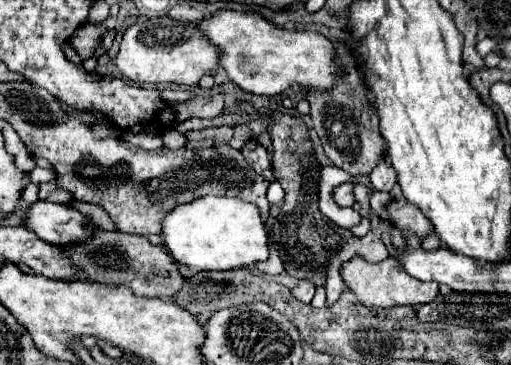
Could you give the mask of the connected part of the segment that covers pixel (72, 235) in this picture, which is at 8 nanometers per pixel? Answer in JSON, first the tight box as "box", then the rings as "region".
{"box":[23,200,97,246],"region":[[[41,200],[29,206],[23,218],[23,226],[35,232],[41,240],[57,246],[87,240],[97,228],[77,210],[71,210],[65,204],[51,204]]]}

